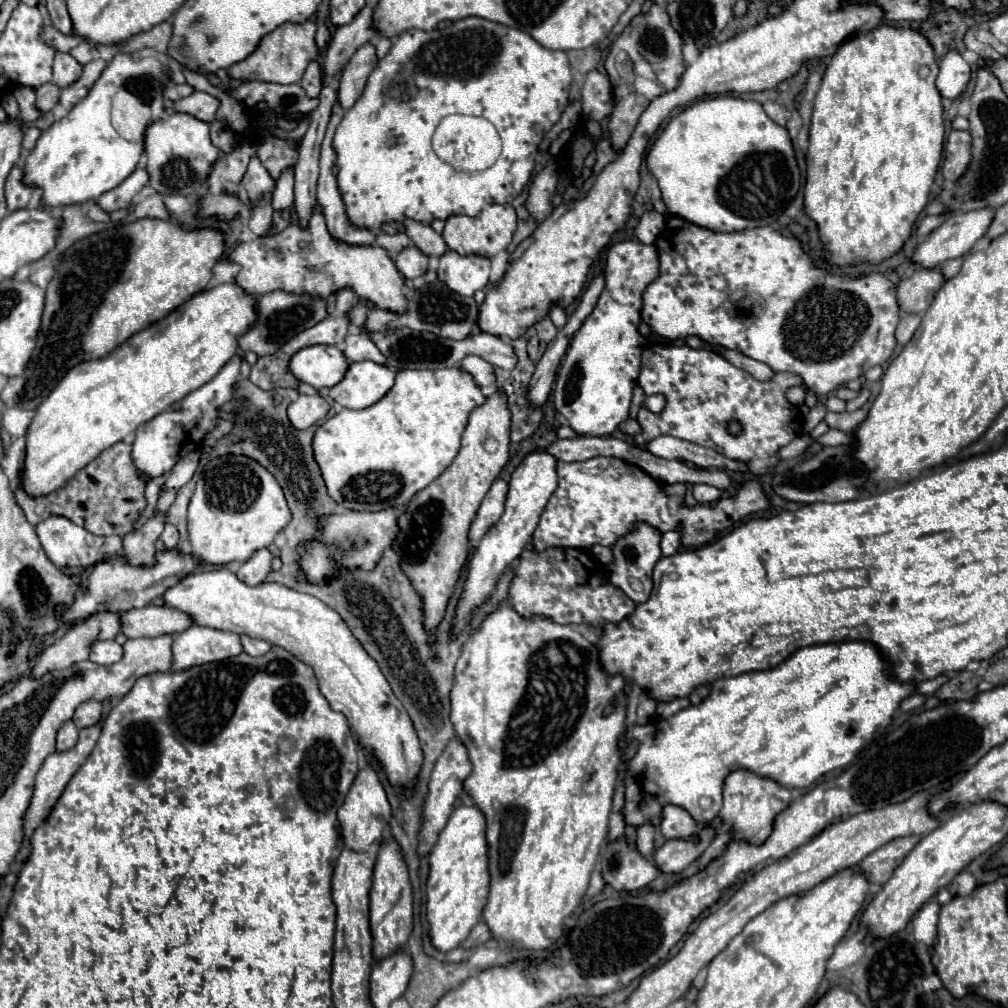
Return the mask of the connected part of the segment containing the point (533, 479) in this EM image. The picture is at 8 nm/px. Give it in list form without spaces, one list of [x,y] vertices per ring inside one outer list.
[[[530,452],[530,454],[524,456],[524,460],[512,472],[510,490],[508,490],[508,496],[506,496],[506,512],[486,532],[486,536],[480,540],[480,544],[478,544],[478,548],[476,548],[472,560],[470,560],[470,570],[468,570],[468,578],[466,578],[466,584],[464,584],[464,594],[462,594],[462,600],[456,608],[454,632],[460,632],[468,624],[472,612],[478,606],[482,606],[486,602],[486,598],[494,592],[494,586],[496,586],[500,574],[528,546],[528,542],[530,542],[530,538],[536,530],[536,524],[540,520],[540,514],[544,512],[548,498],[558,488],[556,464],[558,464],[558,460],[548,452]]]

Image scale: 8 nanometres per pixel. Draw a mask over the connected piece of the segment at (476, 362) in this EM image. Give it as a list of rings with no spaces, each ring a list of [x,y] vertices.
[[[466,356],[466,358],[462,360],[462,368],[464,368],[466,372],[470,372],[480,386],[490,386],[490,384],[496,382],[494,366],[488,364],[488,362],[486,362],[484,358],[480,358],[480,356]]]

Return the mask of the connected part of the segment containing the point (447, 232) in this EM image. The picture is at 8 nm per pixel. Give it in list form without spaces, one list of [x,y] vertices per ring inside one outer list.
[[[492,204],[484,208],[478,216],[450,216],[446,220],[442,238],[448,244],[450,250],[468,256],[468,254],[480,254],[480,256],[496,256],[500,250],[506,250],[512,242],[512,234],[516,230],[516,212],[512,204]]]

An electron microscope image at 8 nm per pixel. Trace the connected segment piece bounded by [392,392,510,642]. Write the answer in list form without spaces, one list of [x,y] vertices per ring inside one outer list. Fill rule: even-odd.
[[[502,392],[492,394],[482,406],[478,406],[468,420],[468,426],[462,434],[462,448],[458,452],[458,456],[454,458],[454,462],[424,490],[420,490],[406,506],[406,510],[398,516],[398,528],[400,532],[396,534],[392,548],[394,552],[400,556],[400,568],[402,572],[408,576],[408,580],[412,580],[412,588],[416,588],[416,592],[420,592],[422,600],[424,600],[424,628],[428,632],[428,640],[434,642],[436,640],[436,628],[444,618],[448,600],[452,598],[454,590],[456,590],[456,582],[460,578],[460,572],[468,560],[470,554],[470,542],[468,542],[468,530],[472,520],[476,518],[476,510],[480,508],[482,498],[486,496],[488,488],[492,486],[492,482],[498,478],[500,470],[504,468],[504,464],[508,462],[508,450],[510,450],[510,410],[506,406],[506,396]],[[486,438],[494,438],[498,442],[498,450],[496,454],[488,454],[484,450],[484,440]]]

